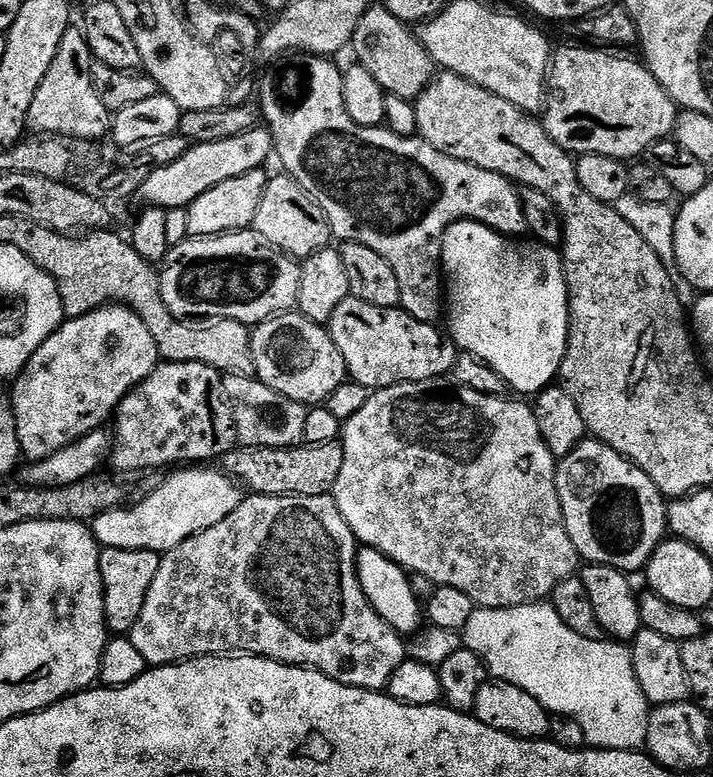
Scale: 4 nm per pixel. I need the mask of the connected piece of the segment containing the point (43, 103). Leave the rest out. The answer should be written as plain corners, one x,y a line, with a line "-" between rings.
83,27
68,28
66,34
62,34
54,62
50,62
50,70
46,70
46,78
42,78
42,86
38,86
38,94
34,94
28,115
28,128
33,133
72,136
91,142
103,141
111,133
113,113
106,110
102,98
98,98
98,90
94,90
93,63
90,42
86,42

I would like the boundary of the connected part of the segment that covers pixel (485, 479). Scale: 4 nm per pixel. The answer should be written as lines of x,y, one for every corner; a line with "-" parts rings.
406,382
389,388
377,388
369,395
366,406
354,414
354,418
343,421
342,443
344,445
344,462
338,482
334,482
331,497
335,500
346,526
355,534
357,541
365,548
373,548
389,556
395,564
409,573
425,576
436,586
454,586
462,590
481,608
513,608
523,604
544,602
552,591
566,578
577,575
582,561
576,553
574,542
566,530
562,518
562,502
558,498
556,485
557,457
546,446
542,430
538,430
536,413
519,399
508,400
504,396
478,394
478,390
461,388
455,382

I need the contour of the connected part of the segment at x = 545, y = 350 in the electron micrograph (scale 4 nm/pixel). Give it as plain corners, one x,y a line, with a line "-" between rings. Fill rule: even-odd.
457,220
444,232
444,238
440,242
440,262
443,275
446,277
446,320
448,316
448,324
452,327
450,336
457,349
495,370
509,384
513,393
521,392
516,394
532,398
543,388
549,387
560,375
560,367
568,345
568,283
564,273
564,257
555,247
539,242
523,244
524,242
523,239
509,238
501,232
495,232
490,226
480,224
477,220

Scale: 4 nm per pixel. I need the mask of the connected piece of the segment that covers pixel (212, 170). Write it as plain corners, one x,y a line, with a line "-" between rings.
264,126
251,128
246,134
238,134
238,138
194,144
186,154
182,154
182,158
170,162
170,166
156,168
154,174
142,182
138,196
144,199
145,205
154,208
187,208
202,194
206,194
206,190
214,190
218,182
238,178
238,174
250,174
250,170
255,168
264,168
267,160
271,161
273,156
272,135

